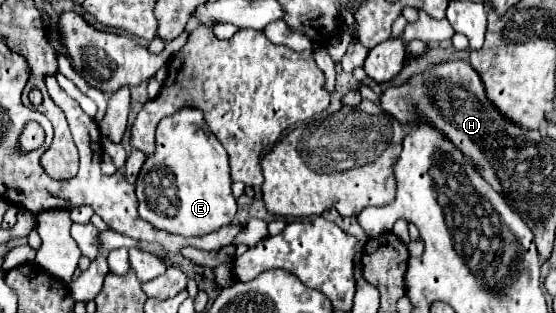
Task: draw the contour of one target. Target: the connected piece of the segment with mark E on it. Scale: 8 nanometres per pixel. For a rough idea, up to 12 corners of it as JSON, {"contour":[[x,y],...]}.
{"contour":[[199,108],[159,122],[139,216],[185,238],[231,224],[227,152]]}

